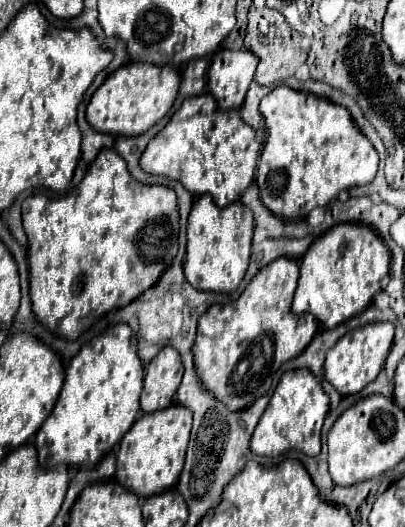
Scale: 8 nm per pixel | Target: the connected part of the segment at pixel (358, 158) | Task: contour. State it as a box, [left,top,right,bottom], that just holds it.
[257,85,379,217]

